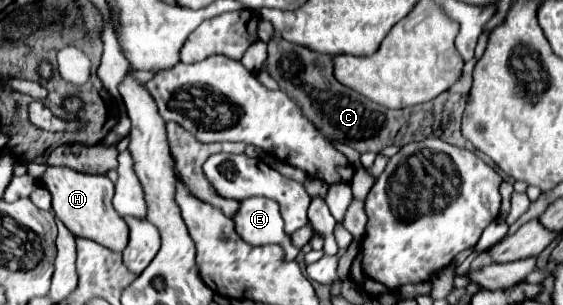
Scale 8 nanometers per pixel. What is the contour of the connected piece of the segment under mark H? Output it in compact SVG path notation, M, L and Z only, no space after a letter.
M48 167L40 185L52 195L52 211L78 237L98 241L114 251L124 251L128 245L128 225L112 207L114 183L106 175L86 175L68 167Z

